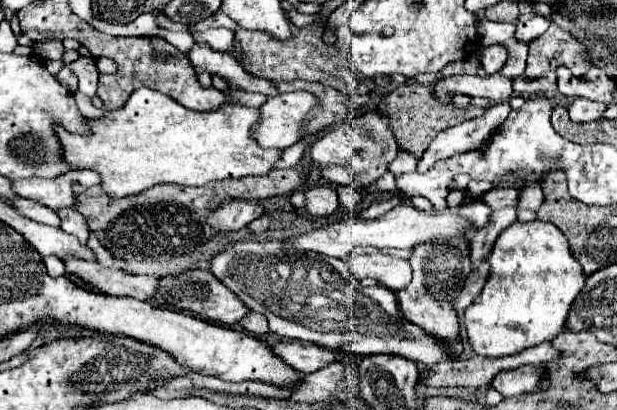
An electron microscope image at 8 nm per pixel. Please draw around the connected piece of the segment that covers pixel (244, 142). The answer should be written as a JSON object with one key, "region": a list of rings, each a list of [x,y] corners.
{"region":[[[141,87],[129,101],[101,119],[89,119],[91,133],[69,133],[57,125],[65,161],[77,169],[101,173],[103,189],[111,197],[137,195],[159,183],[207,185],[219,179],[249,175],[265,177],[281,159],[281,149],[263,149],[251,137],[261,111],[239,103],[223,103],[211,111],[193,111],[159,91]]]}

